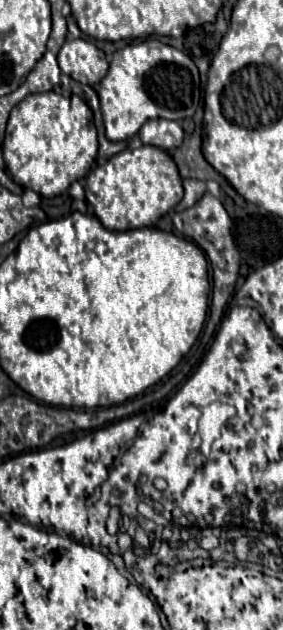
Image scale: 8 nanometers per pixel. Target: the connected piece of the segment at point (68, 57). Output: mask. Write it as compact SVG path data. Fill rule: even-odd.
M84 39L66 41L58 53L58 65L62 73L86 85L100 83L100 79L104 79L104 71L108 71L106 55Z

